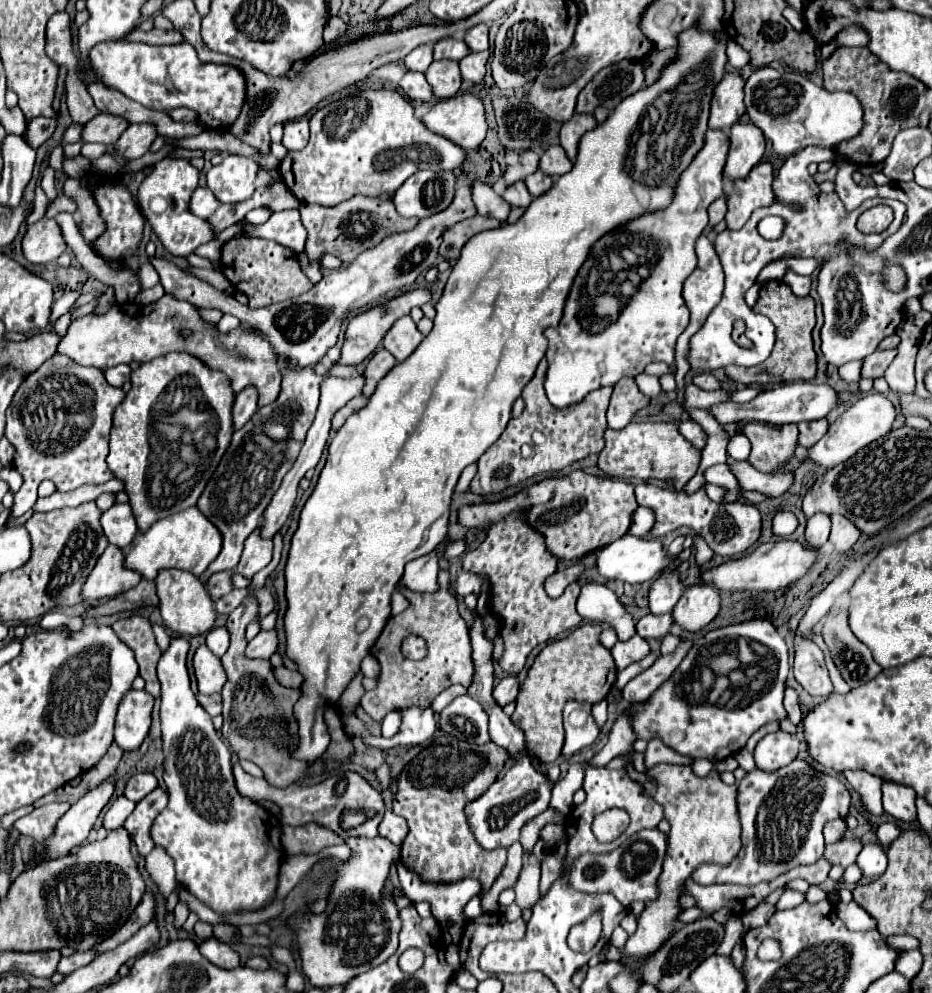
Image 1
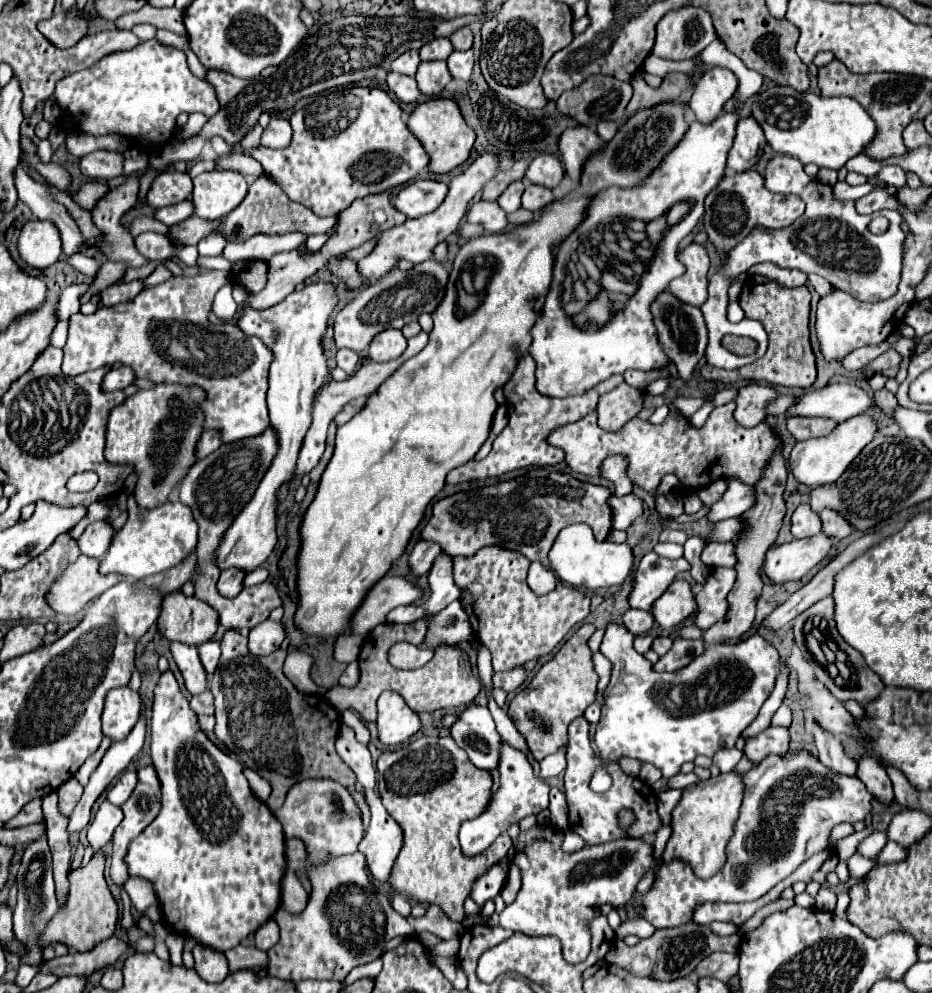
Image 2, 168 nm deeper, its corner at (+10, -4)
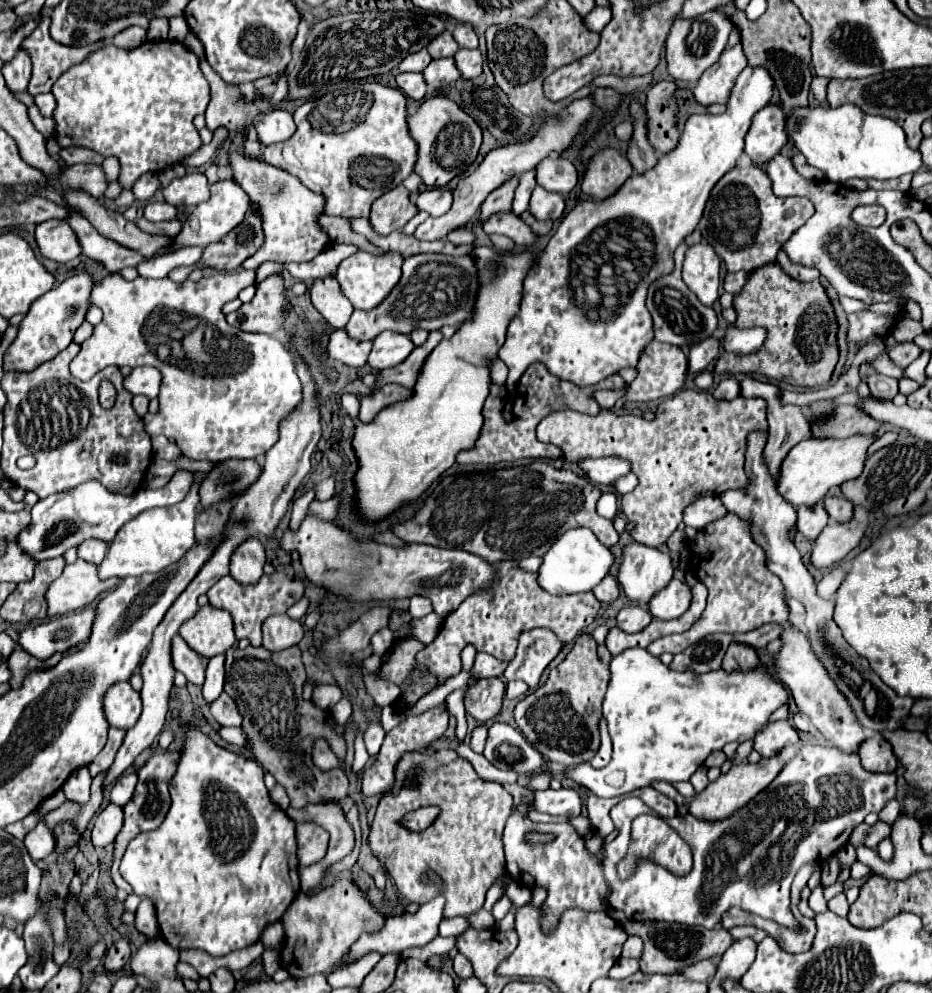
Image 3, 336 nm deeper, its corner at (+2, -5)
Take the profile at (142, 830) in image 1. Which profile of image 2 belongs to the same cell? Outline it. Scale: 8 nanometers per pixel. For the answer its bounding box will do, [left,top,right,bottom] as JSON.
[110,765,160,885]

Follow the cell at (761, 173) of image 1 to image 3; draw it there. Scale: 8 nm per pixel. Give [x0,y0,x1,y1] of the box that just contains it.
[700,168,814,272]

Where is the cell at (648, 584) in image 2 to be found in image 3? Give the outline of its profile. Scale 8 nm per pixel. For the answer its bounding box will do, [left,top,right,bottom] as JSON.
[618,544,674,606]

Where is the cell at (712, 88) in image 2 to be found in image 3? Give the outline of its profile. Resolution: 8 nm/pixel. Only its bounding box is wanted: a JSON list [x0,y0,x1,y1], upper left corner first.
[694,44,746,108]

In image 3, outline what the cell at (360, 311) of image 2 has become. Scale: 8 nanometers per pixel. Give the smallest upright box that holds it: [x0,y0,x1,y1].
[346,256,476,340]

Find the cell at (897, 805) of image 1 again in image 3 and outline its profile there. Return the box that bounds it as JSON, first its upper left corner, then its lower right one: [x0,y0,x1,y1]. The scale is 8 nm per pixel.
[858,734,898,774]

